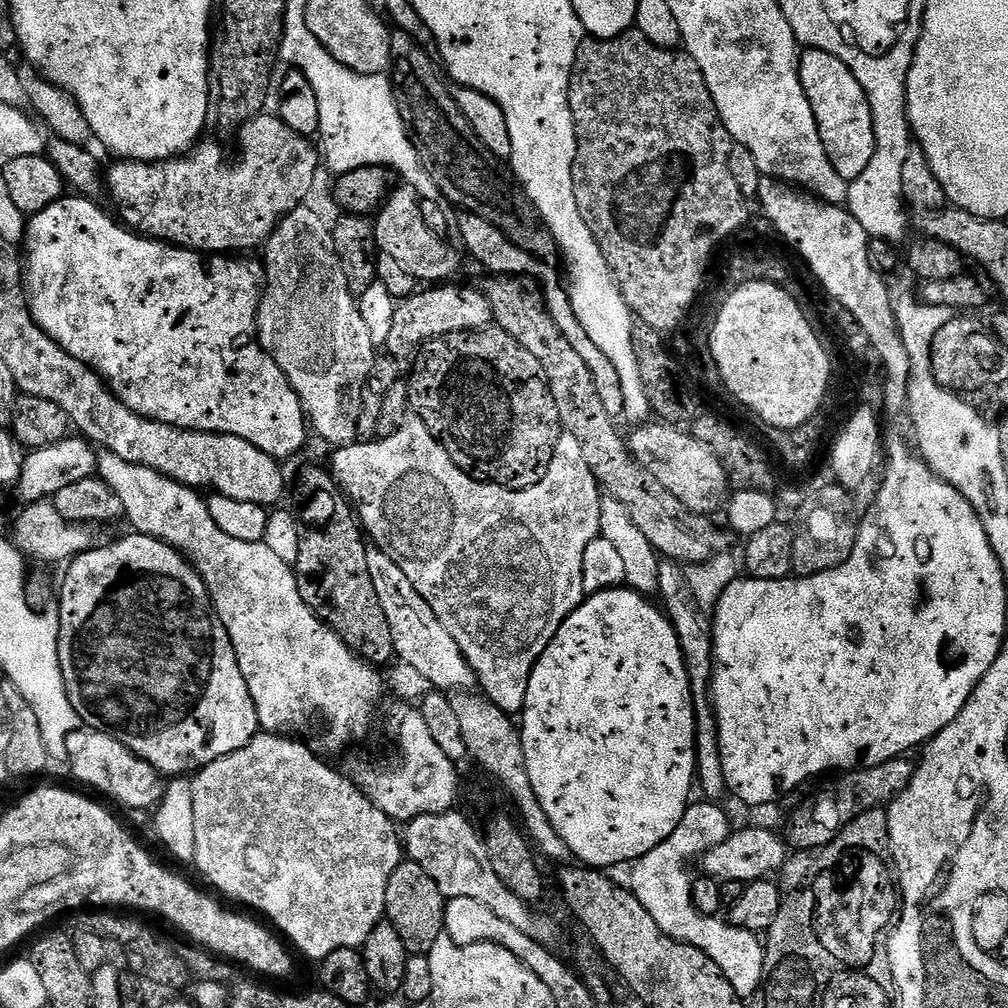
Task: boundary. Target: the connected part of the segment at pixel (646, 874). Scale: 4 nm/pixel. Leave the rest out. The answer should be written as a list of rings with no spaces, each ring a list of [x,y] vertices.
[[[716,802],[704,804],[689,803],[687,810],[682,814],[682,822],[650,854],[631,865],[632,893],[646,906],[646,914],[658,922],[658,930],[670,938],[683,944],[694,946],[705,952],[714,962],[718,962],[718,970],[726,974],[730,986],[734,986],[737,996],[751,998],[755,996],[762,982],[764,973],[764,944],[761,937],[755,932],[747,932],[729,924],[727,919],[715,916],[703,916],[692,901],[693,877],[688,876],[688,860],[703,857],[714,846],[726,842],[734,825],[728,821],[728,816]]]

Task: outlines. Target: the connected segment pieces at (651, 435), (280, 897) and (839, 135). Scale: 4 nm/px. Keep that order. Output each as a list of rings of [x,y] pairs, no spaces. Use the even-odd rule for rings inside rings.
[[[649,422],[633,427],[632,437],[627,437],[628,449],[649,474],[682,506],[691,512],[716,514],[725,507],[730,496],[728,475],[722,462],[704,444],[698,443],[687,431],[679,432],[679,427],[668,422]]]
[[[261,731],[242,750],[234,750],[234,754],[226,754],[214,762],[210,762],[206,767],[199,769],[199,771],[191,777],[192,789],[194,790],[194,867],[196,867],[197,870],[200,871],[218,891],[225,892],[230,899],[241,900],[242,903],[249,904],[252,908],[257,908],[262,915],[269,916],[269,918],[277,924],[275,927],[287,937],[290,944],[290,939],[292,939],[293,945],[291,944],[291,947],[295,949],[297,953],[300,951],[302,955],[309,956],[313,962],[319,962],[325,960],[330,954],[334,954],[334,950],[342,950],[343,948],[363,949],[366,938],[370,938],[370,930],[374,930],[374,926],[378,926],[385,919],[386,913],[384,907],[386,906],[386,886],[390,882],[390,874],[394,874],[394,870],[398,867],[402,859],[402,836],[399,831],[396,833],[397,825],[394,821],[392,821],[386,814],[382,814],[382,810],[378,810],[378,806],[374,806],[374,802],[370,802],[366,799],[363,792],[356,787],[355,783],[353,783],[349,777],[347,780],[342,773],[335,772],[326,761],[319,760],[319,758],[316,757],[306,745],[299,744],[296,740],[287,740],[284,736],[287,735]]]
[[[804,48],[800,54],[800,81],[806,90],[806,98],[814,110],[814,118],[818,122],[818,134],[822,138],[822,146],[826,146],[826,154],[838,175],[847,181],[858,178],[866,166],[872,164],[874,158],[874,118],[867,101],[866,90],[854,78],[854,74],[834,54],[817,48]]]

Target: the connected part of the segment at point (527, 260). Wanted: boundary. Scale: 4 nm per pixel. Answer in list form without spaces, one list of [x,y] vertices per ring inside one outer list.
[[[464,214],[461,217],[460,236],[464,239],[464,248],[488,271],[488,274],[525,272],[528,276],[537,276],[544,283],[542,303],[546,311],[554,318],[554,322],[558,322],[558,330],[562,330],[562,334],[566,334],[566,338],[570,338],[570,346],[574,346],[574,350],[578,350],[582,362],[586,362],[586,366],[590,366],[590,374],[594,374],[594,386],[598,386],[598,398],[602,398],[602,407],[606,410],[606,414],[610,414],[613,418],[623,417],[622,382],[618,382],[618,373],[614,371],[610,358],[606,358],[606,354],[602,354],[602,350],[598,350],[597,344],[590,339],[590,334],[586,334],[586,330],[582,330],[582,322],[578,322],[578,318],[574,314],[574,306],[568,297],[567,287],[562,283],[561,273],[559,276],[554,269],[548,268],[552,266],[541,262],[532,253],[517,248],[516,241],[500,228],[495,228],[490,222],[471,214]]]

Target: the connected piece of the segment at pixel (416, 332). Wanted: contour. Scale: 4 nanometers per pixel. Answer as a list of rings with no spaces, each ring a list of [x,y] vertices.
[[[432,286],[423,292],[417,291],[406,300],[401,300],[396,305],[394,314],[394,326],[390,326],[390,338],[386,345],[387,351],[390,350],[396,356],[415,357],[420,349],[430,340],[437,340],[440,336],[454,334],[455,332],[475,332],[483,330],[493,323],[492,311],[488,299],[485,298],[483,291],[472,288],[448,288],[452,286]]]

